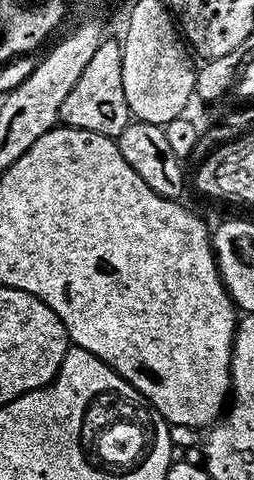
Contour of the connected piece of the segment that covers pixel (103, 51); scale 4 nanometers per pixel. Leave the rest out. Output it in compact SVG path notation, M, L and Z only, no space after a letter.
M104 38L99 44L97 53L85 65L85 73L77 77L77 85L69 89L69 97L61 101L59 123L73 129L85 129L89 133L101 133L117 137L132 122L133 116L127 104L128 84L123 84L123 49L117 38Z

